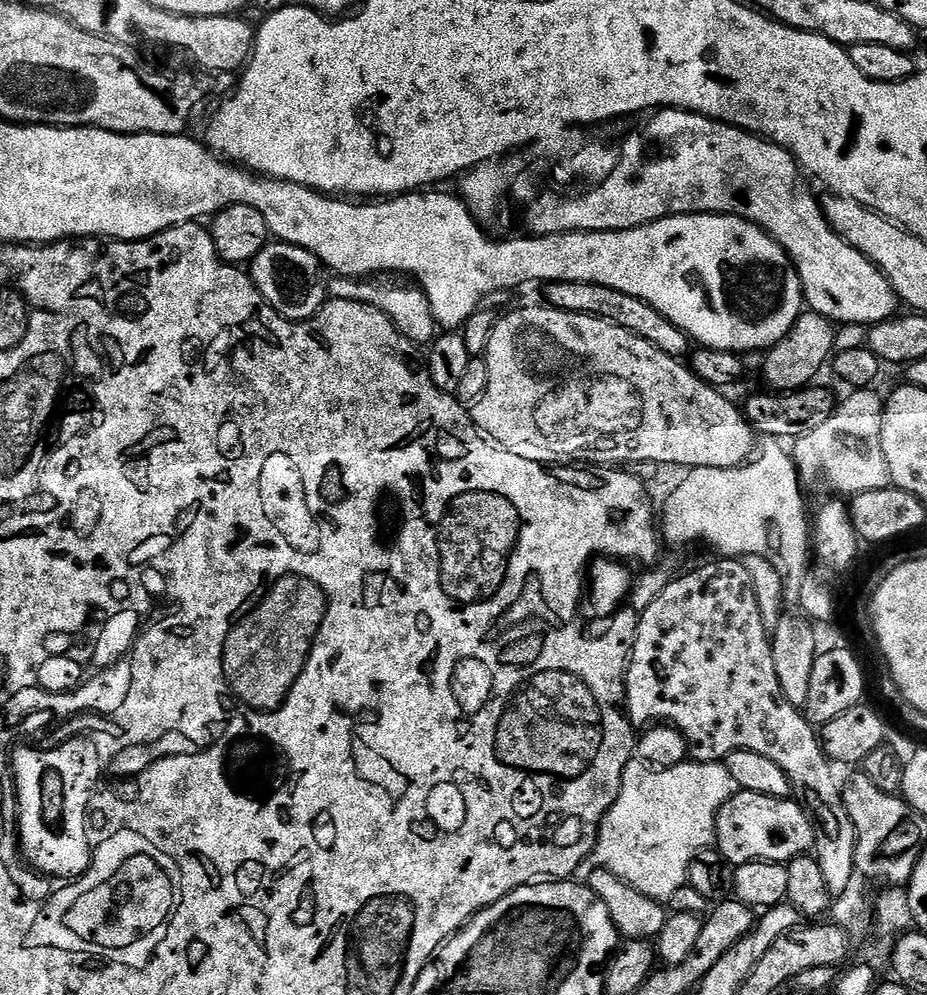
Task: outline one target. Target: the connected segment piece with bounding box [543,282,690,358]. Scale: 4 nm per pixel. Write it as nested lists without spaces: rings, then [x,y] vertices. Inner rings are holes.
[[[554,282],[547,285],[543,291],[545,298],[548,299],[545,301],[551,307],[570,314],[593,316],[610,322],[614,326],[622,326],[622,330],[630,330],[630,334],[650,342],[650,346],[662,350],[662,354],[670,354],[677,358],[689,355],[690,341],[681,328],[674,326],[674,322],[670,322],[670,318],[658,314],[658,310],[654,310],[654,306],[650,306],[630,294],[622,294],[622,290],[610,290],[610,286],[598,286],[590,282]]]

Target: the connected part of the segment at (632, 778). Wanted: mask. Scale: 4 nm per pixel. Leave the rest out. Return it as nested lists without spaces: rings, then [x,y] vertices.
[[[639,758],[629,760],[626,770],[622,774],[622,786],[618,790],[618,798],[614,802],[614,806],[610,806],[610,810],[602,818],[600,823],[600,833],[596,835],[596,846],[591,856],[588,856],[578,866],[578,870],[574,876],[577,881],[587,882],[590,874],[594,870],[601,868],[602,870],[612,871],[614,875],[628,883],[634,890],[640,891],[650,898],[666,902],[674,894],[674,890],[678,890],[683,884],[688,883],[688,871],[690,870],[690,862],[705,850],[711,849],[716,843],[716,819],[722,810],[722,806],[726,806],[726,802],[730,802],[730,798],[734,798],[736,793],[740,791],[738,782],[734,782],[734,778],[730,775],[727,763],[717,762],[715,764],[697,764],[695,762],[685,762],[674,766],[673,768],[654,768],[644,763]]]

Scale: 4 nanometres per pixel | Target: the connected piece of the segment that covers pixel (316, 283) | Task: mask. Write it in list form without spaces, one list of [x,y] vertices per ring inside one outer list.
[[[269,242],[250,261],[250,275],[262,298],[266,298],[270,307],[287,320],[309,320],[320,312],[320,307],[330,296],[324,285],[326,269],[320,259],[310,254],[310,250],[302,250],[293,244]]]

